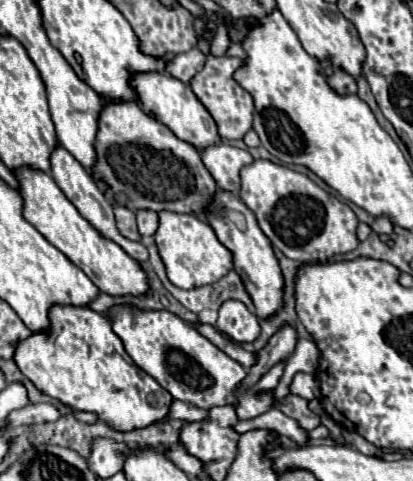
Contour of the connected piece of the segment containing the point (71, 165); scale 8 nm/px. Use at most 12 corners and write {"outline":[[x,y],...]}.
{"outline":[[61,146],[51,176],[79,214],[137,262],[141,242],[125,238],[111,202]]}

